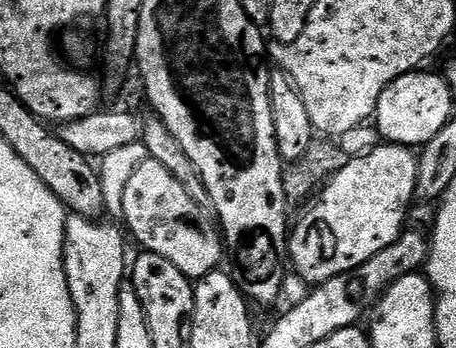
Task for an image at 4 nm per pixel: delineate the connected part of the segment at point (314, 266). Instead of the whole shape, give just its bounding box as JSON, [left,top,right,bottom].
[288,142,418,285]

